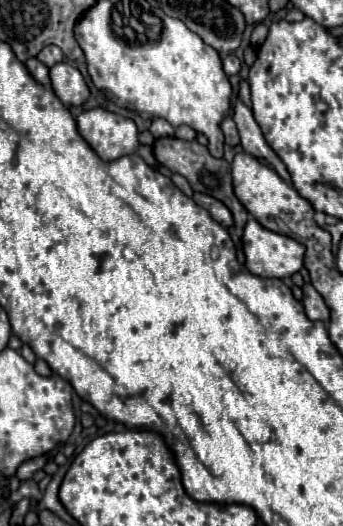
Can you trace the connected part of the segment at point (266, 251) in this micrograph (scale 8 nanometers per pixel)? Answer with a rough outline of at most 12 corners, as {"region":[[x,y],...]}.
{"region":[[246,223],[252,275],[284,279],[304,267],[302,243]]}

